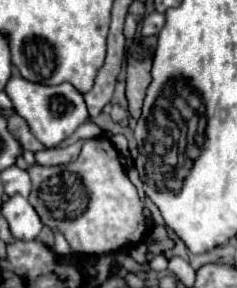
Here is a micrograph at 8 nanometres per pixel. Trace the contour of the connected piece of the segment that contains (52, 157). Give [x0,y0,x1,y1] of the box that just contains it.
[35,140,83,166]

